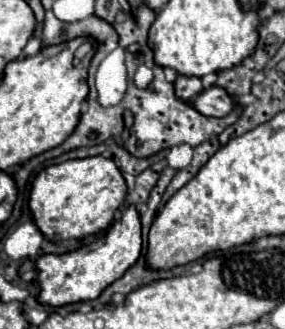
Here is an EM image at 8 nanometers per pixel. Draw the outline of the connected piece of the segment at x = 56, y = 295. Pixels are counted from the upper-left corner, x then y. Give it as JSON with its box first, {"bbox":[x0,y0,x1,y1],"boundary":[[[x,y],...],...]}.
{"bbox":[35,205,141,307],"boundary":[[[131,205],[123,215],[101,233],[91,245],[85,245],[73,253],[63,255],[43,255],[35,263],[39,295],[37,301],[49,307],[61,307],[69,303],[79,303],[87,299],[97,299],[101,291],[117,281],[139,257],[141,253],[141,221],[137,209]]]}

